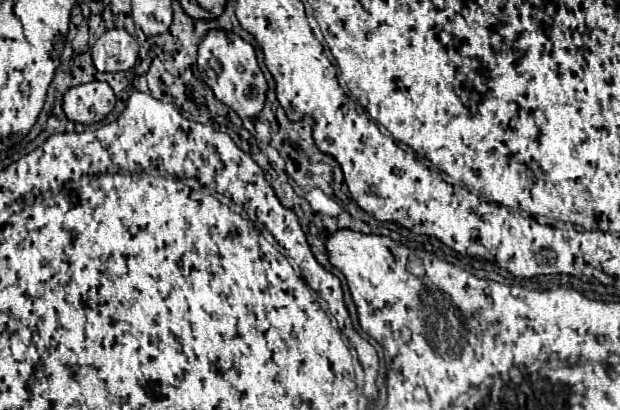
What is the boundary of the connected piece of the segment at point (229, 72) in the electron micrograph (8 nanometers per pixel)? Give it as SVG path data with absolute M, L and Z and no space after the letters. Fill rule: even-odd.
M210 30L198 48L198 68L202 80L212 88L214 96L232 108L240 118L256 118L262 112L268 84L258 66L256 50L252 44L226 30Z

